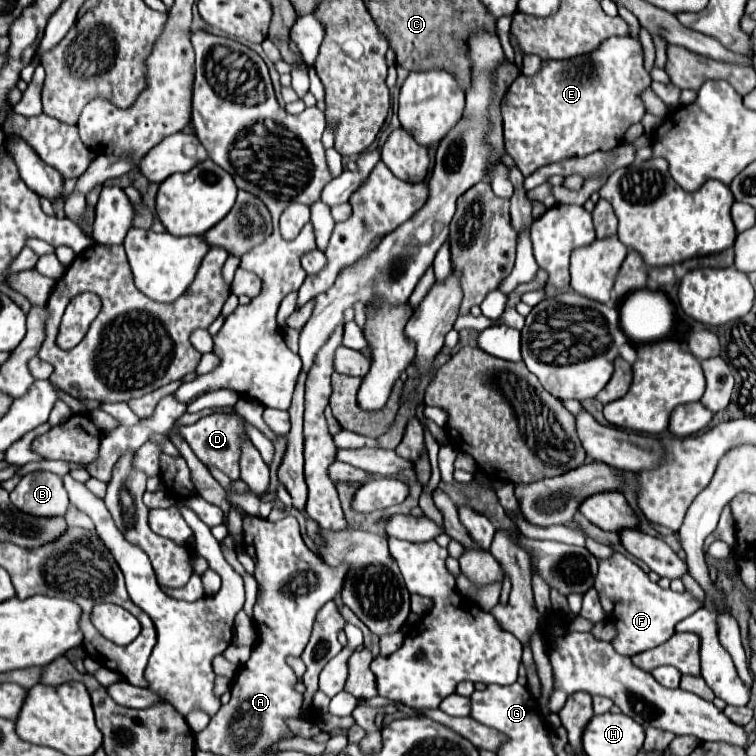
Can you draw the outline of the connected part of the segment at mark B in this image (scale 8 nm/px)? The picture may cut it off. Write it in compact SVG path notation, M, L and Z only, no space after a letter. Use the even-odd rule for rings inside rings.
M32 472L22 476L18 486L10 492L12 504L38 518L64 516L68 510L68 494L58 478L52 472Z

